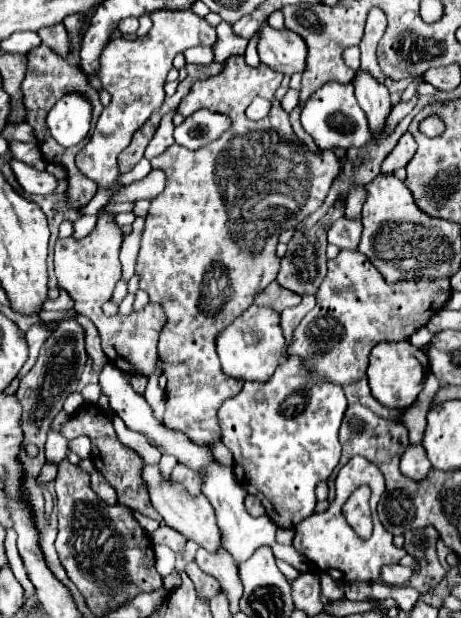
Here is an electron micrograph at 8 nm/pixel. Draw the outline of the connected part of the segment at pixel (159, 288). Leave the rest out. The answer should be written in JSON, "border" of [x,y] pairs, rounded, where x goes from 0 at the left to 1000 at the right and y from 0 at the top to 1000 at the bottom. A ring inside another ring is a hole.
{"border":[[[499,91],[486,117],[447,129],[430,129],[384,176],[401,191],[436,175],[490,184],[503,197],[499,207],[473,227],[434,243],[369,236],[356,249],[325,259],[330,272],[343,272],[360,282],[360,304],[325,327],[308,398],[295,421],[295,440],[308,447],[304,466],[317,469],[325,485],[343,489],[364,511],[364,524],[356,528],[343,553],[351,605],[364,612],[356,689],[399,699],[421,718],[447,725],[477,712],[473,660],[490,644],[512,641],[529,625],[529,615],[490,608],[482,602],[469,573],[469,544],[477,534],[499,528],[512,511],[521,511],[551,489],[551,479],[599,450],[607,437],[607,417],[599,414],[607,375],[642,369],[642,362],[698,333],[720,291],[738,275],[738,259],[725,252],[725,246],[694,243],[694,249],[681,249],[638,217],[629,188],[594,159],[607,133],[612,123],[586,113],[577,104],[542,110],[529,100],[529,91]],[[555,155],[590,165],[586,184],[560,197],[534,191],[534,175]]]}

